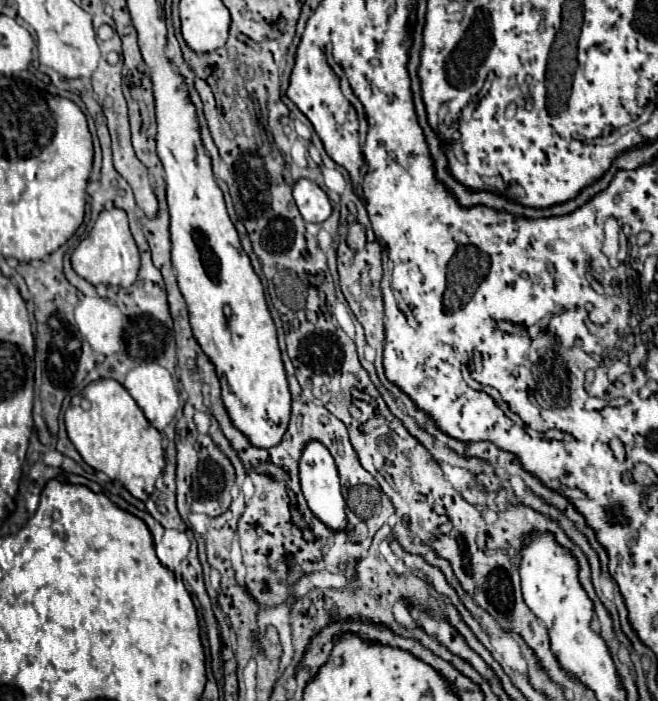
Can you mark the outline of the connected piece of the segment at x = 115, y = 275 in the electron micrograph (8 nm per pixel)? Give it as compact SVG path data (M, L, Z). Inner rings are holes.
M116 207L110 211L102 211L90 235L84 241L80 241L80 245L74 249L70 261L72 261L72 269L92 285L104 283L104 285L130 287L136 281L140 269L140 253L128 229L126 213Z

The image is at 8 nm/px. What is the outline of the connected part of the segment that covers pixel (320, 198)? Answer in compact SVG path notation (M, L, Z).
M298 179L292 189L296 207L304 221L308 223L322 223L330 217L332 205L328 195L312 181L312 179Z

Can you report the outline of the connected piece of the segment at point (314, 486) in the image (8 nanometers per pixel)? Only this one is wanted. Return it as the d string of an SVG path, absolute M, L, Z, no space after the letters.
M308 443L302 451L300 459L300 483L302 483L302 493L306 497L306 503L310 511L314 513L316 519L320 519L332 533L346 531L348 521L346 521L346 501L340 493L340 481L338 481L338 471L334 465L334 459L330 457L328 449L322 443Z

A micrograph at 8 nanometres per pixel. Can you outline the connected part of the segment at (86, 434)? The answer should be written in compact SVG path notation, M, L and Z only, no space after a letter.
M100 379L86 385L72 397L64 423L72 445L92 469L110 475L110 479L118 479L132 497L140 501L148 499L154 491L156 477L164 469L162 435L148 423L132 395L118 381Z

